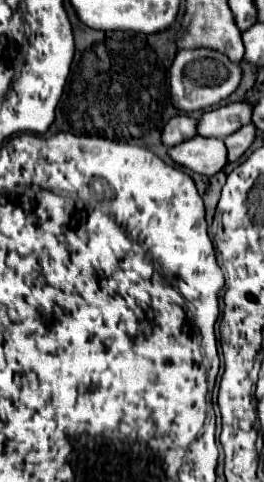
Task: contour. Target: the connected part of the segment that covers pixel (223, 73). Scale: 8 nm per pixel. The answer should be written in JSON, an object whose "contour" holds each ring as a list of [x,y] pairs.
{"contour":[[[193,49],[179,51],[171,65],[171,103],[175,109],[191,113],[199,109],[207,109],[227,99],[241,81],[241,69],[235,63],[229,63],[225,55],[209,51],[209,49]]]}

